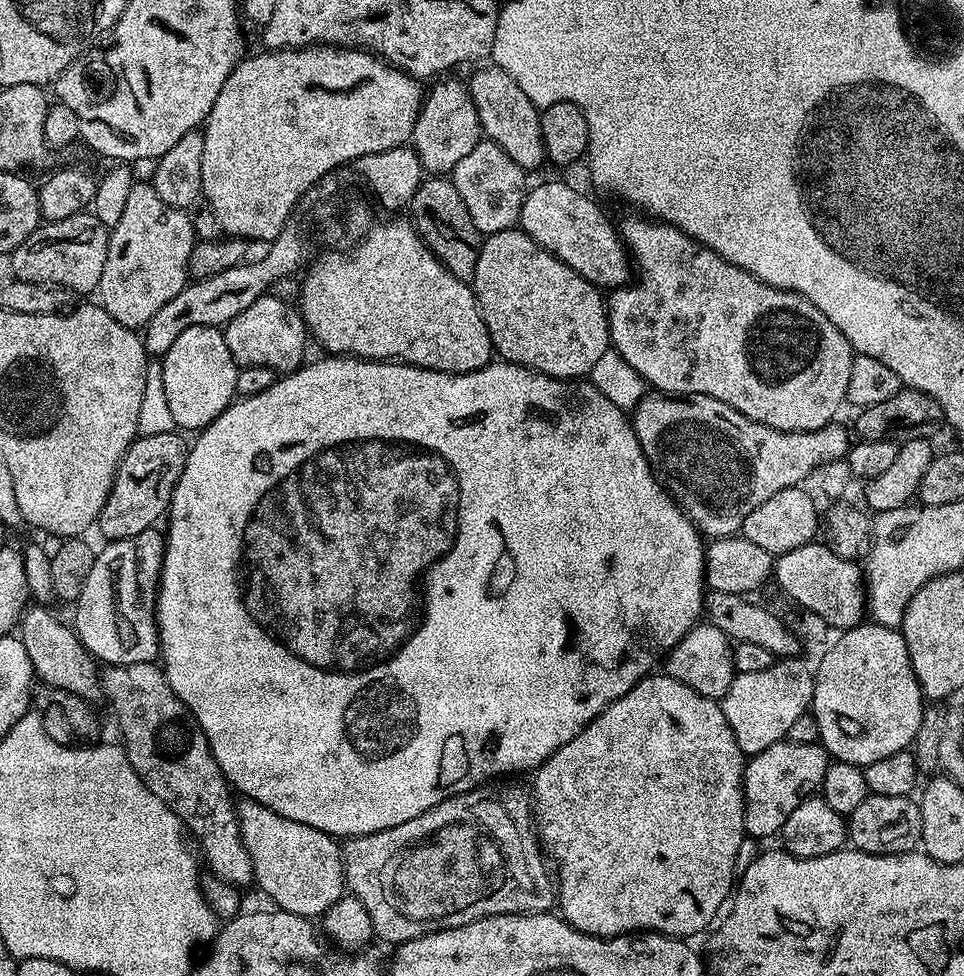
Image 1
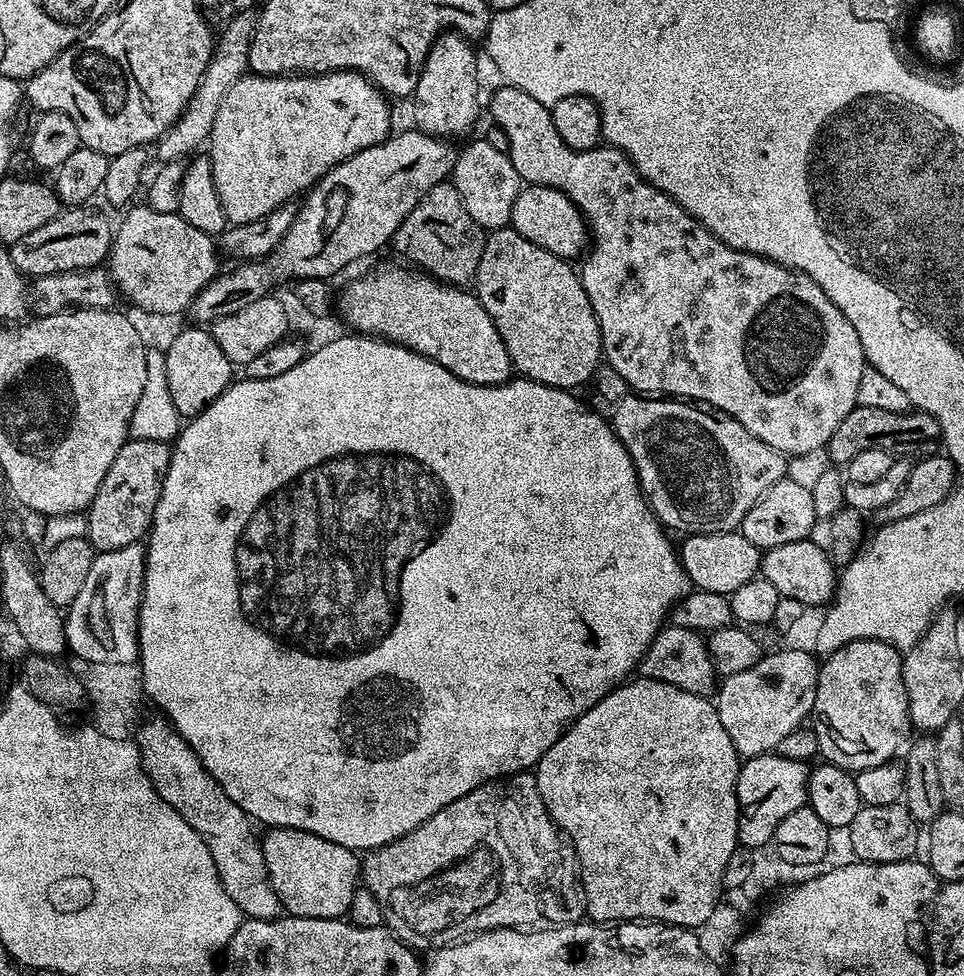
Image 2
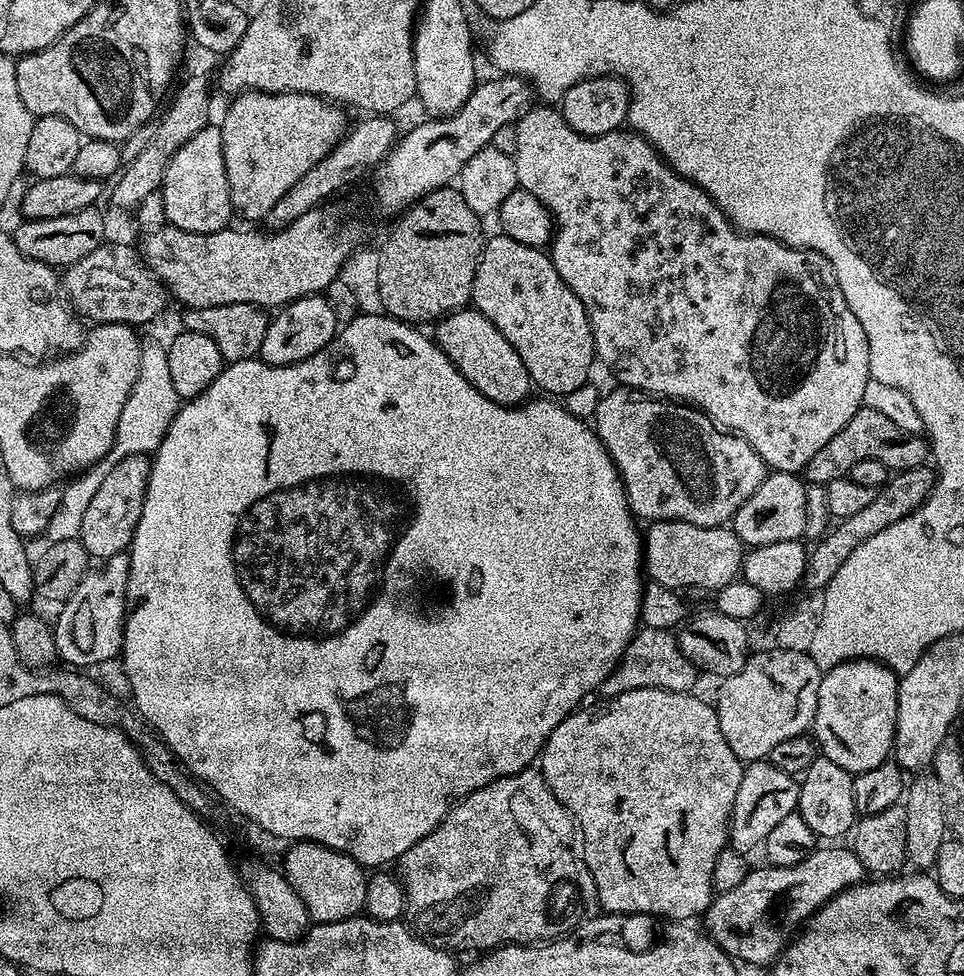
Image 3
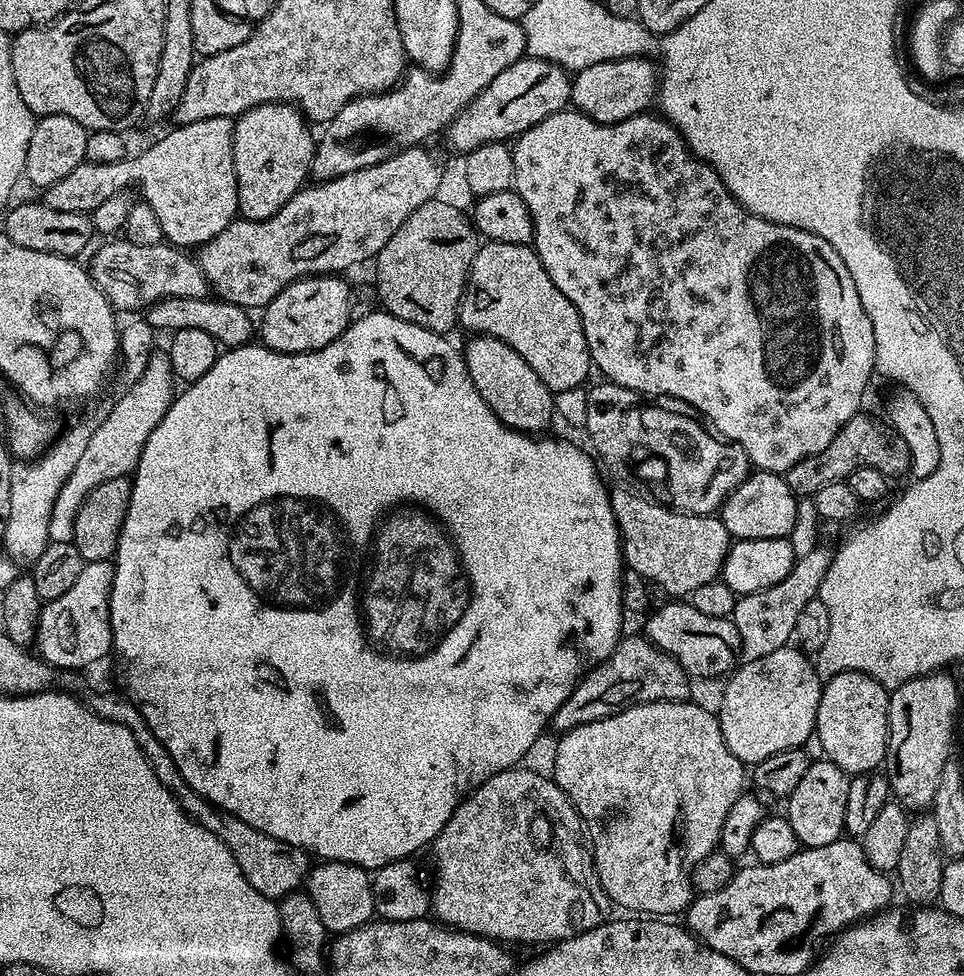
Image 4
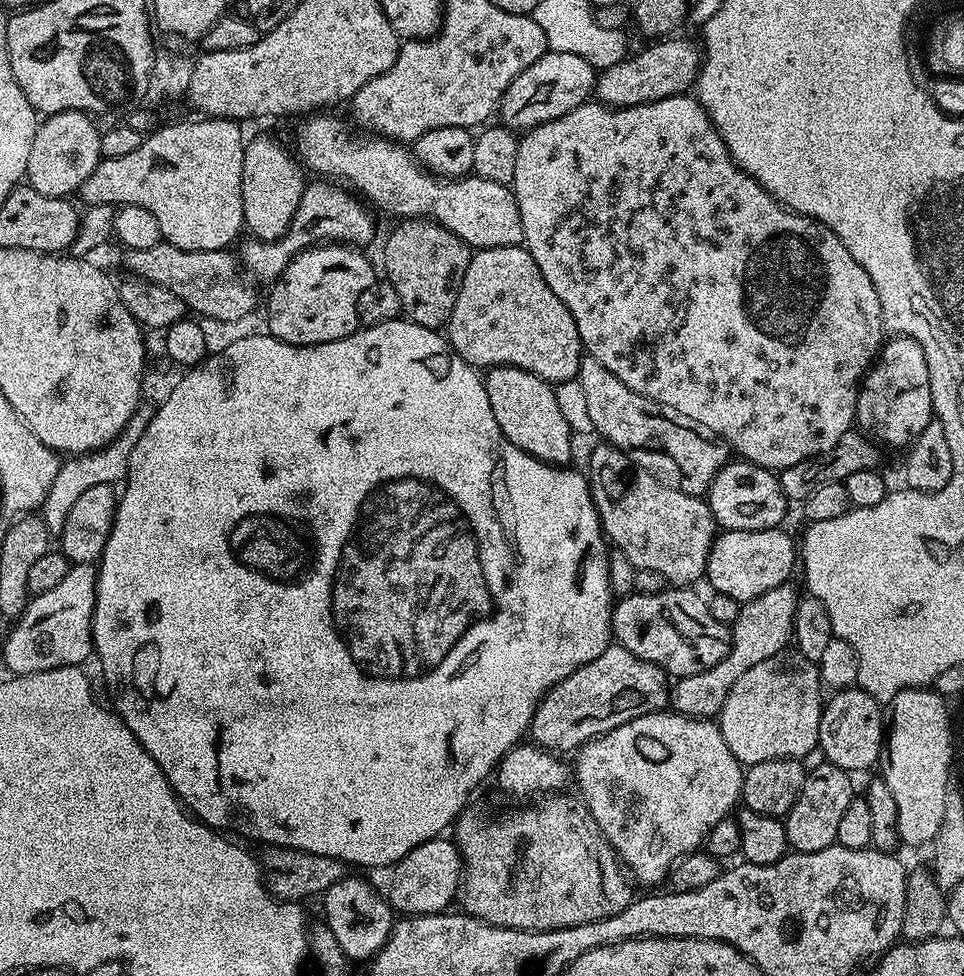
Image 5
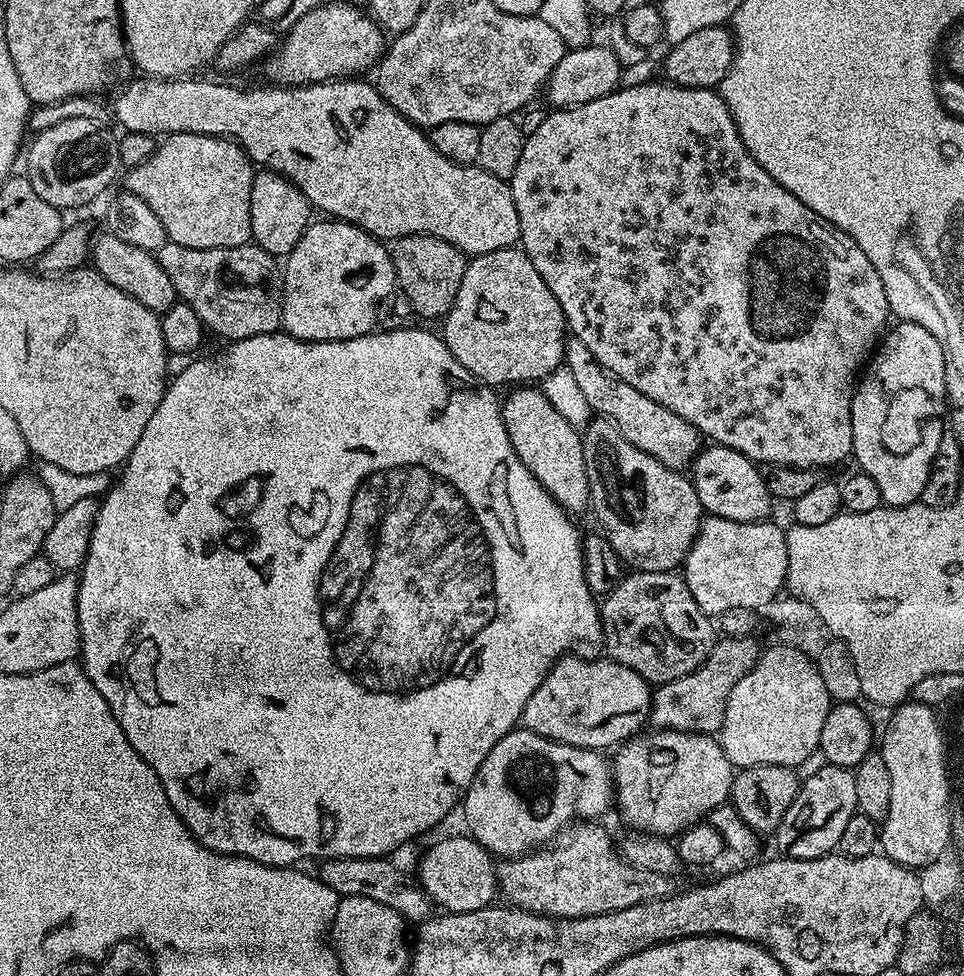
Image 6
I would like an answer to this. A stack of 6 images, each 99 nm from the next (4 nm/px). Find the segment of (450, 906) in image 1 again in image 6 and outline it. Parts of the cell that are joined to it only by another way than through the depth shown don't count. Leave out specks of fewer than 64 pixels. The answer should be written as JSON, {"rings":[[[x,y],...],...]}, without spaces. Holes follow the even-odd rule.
{"rings":[[[580,822],[569,827],[566,834],[559,837],[551,846],[525,852],[519,858],[508,858],[496,869],[496,882],[502,896],[509,905],[533,912],[539,916],[557,916],[558,918],[582,918],[610,914],[614,910],[626,910],[626,906],[634,906],[651,900],[665,900],[676,895],[677,881],[666,874],[654,874],[650,870],[636,868],[627,864],[620,855],[617,845],[612,845],[606,829],[600,822]]]}

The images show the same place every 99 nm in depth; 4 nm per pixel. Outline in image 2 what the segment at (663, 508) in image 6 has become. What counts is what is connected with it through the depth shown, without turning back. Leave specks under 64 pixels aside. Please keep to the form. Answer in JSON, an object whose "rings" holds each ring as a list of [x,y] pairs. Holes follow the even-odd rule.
{"rings":[[[739,530],[735,532],[697,532],[683,537],[684,545],[679,545],[678,559],[684,565],[693,589],[701,588],[728,596],[738,586],[750,582],[760,570],[762,549],[754,546]]]}

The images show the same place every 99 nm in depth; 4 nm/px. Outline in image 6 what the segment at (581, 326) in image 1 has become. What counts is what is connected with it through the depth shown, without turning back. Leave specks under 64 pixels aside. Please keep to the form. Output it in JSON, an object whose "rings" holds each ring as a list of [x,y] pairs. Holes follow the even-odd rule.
{"rings":[[[519,246],[494,250],[490,254],[473,256],[468,260],[462,274],[462,286],[458,286],[458,298],[454,298],[454,306],[450,306],[447,316],[443,317],[443,324],[444,345],[450,354],[454,354],[456,361],[466,366],[466,370],[470,370],[470,374],[481,384],[528,386],[533,382],[543,382],[564,362],[566,325],[562,306],[558,306],[558,298],[550,294],[550,286],[542,282],[542,274],[534,270],[534,262],[530,262]]]}

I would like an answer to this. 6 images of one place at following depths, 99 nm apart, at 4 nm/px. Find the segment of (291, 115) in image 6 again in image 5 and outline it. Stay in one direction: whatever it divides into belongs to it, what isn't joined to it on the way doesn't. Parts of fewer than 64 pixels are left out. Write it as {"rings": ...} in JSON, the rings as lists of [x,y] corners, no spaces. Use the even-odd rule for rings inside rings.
{"rings":[[[312,114],[303,121],[304,125],[296,132],[296,148],[294,147],[295,155],[298,157],[301,165],[309,173],[313,172],[313,177],[323,178],[329,182],[335,182],[341,186],[351,188],[357,195],[363,196],[373,207],[380,206],[384,211],[389,212],[390,215],[396,216],[395,218],[428,218],[438,221],[439,224],[446,226],[448,230],[454,234],[458,234],[458,238],[462,238],[462,242],[466,242],[468,247],[473,250],[481,248],[497,248],[498,246],[520,246],[524,243],[524,231],[522,230],[522,218],[518,210],[518,202],[516,195],[512,193],[511,187],[506,184],[499,184],[498,182],[490,182],[486,178],[469,174],[463,178],[441,178],[432,175],[428,169],[421,167],[414,159],[411,151],[405,145],[395,142],[386,141],[383,137],[365,136],[366,138],[348,138],[346,136],[346,128],[338,117],[332,116],[336,114]]]}

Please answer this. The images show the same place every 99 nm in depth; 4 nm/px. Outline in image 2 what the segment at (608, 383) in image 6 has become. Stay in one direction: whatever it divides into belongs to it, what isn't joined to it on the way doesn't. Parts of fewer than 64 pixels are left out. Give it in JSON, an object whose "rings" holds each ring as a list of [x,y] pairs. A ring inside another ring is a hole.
{"rings":[[[636,394],[624,396],[614,409],[616,413],[610,416],[610,423],[630,454],[648,507],[673,533],[735,532],[750,506],[761,500],[770,486],[785,479],[784,453],[766,446],[762,438],[754,438],[746,426],[724,412],[683,398],[641,398]]]}

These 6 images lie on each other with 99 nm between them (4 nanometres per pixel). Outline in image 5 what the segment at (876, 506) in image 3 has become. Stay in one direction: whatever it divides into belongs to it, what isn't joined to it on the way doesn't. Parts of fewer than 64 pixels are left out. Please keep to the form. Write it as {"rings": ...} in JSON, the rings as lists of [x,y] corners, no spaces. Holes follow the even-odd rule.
{"rings":[[[791,583],[774,586],[774,590],[766,590],[766,594],[758,594],[758,598],[741,603],[738,618],[730,626],[732,645],[726,658],[710,670],[679,677],[671,685],[670,704],[675,711],[683,716],[715,717],[734,682],[738,682],[746,670],[758,666],[758,662],[766,662],[766,658],[774,658],[774,654],[785,651],[793,643],[798,592],[792,587]]]}

